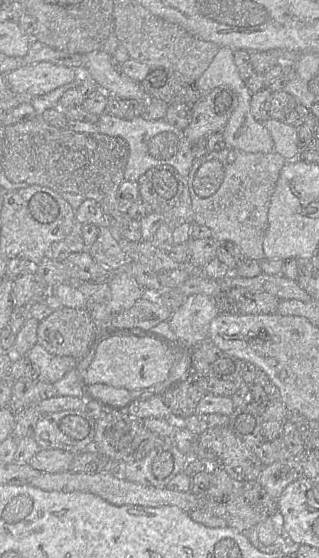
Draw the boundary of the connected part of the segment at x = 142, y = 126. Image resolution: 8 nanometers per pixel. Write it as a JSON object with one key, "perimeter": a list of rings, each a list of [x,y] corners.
{"perimeter":[[[107,112],[99,116],[97,124],[99,133],[120,137],[126,141],[129,157],[124,172],[125,180],[137,182],[147,170],[159,165],[170,165],[187,179],[194,161],[194,155],[192,145],[186,139],[184,130],[172,126],[164,119],[147,120],[142,116],[122,119]]]}

